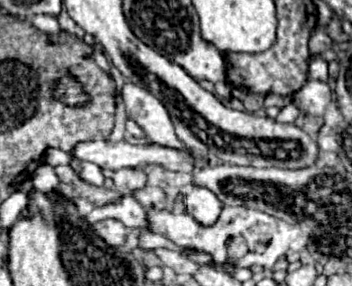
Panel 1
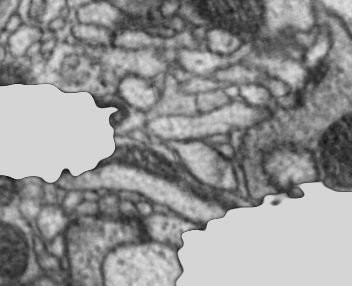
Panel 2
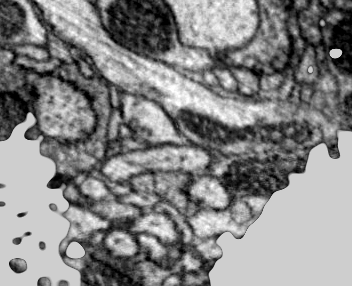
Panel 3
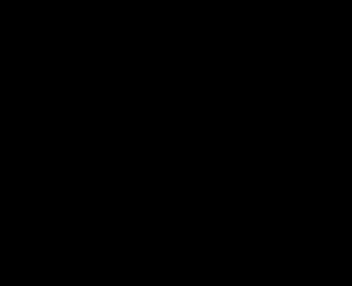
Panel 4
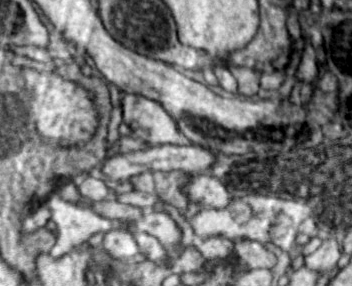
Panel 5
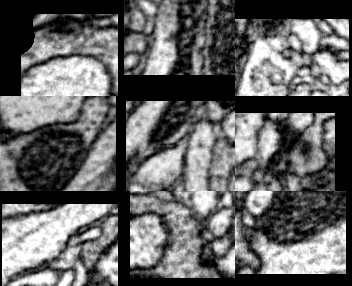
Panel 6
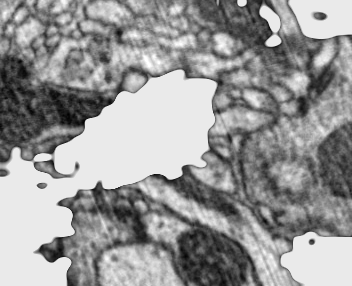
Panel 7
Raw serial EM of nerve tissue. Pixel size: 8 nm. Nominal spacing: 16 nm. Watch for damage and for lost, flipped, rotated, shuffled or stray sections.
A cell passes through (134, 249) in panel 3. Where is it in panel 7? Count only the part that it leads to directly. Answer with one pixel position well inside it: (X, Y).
(222, 43)

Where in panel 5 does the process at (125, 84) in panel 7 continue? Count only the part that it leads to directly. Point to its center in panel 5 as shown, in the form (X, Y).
(205, 189)

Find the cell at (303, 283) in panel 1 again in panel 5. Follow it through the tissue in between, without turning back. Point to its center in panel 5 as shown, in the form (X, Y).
(327, 257)

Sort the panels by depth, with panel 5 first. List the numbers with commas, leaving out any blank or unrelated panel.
5, 3, 6, 2, 7, 1

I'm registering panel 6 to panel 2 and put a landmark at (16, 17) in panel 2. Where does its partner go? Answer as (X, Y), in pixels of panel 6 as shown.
(329, 32)

